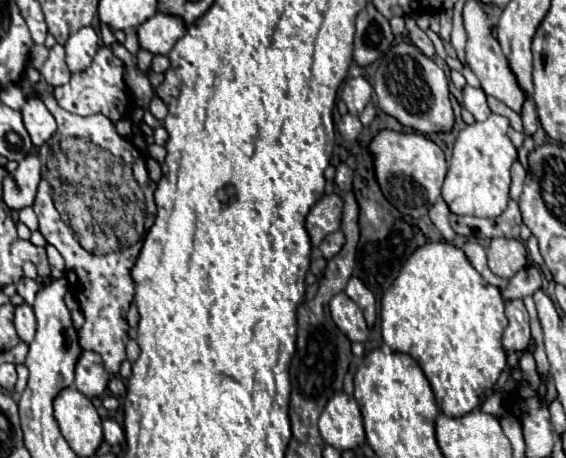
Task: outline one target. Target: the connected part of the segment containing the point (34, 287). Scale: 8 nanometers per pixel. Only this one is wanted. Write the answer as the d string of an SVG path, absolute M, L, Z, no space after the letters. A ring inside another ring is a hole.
M21 278L19 284L17 284L17 294L21 294L27 304L33 304L37 290L39 290L39 284L31 278Z

